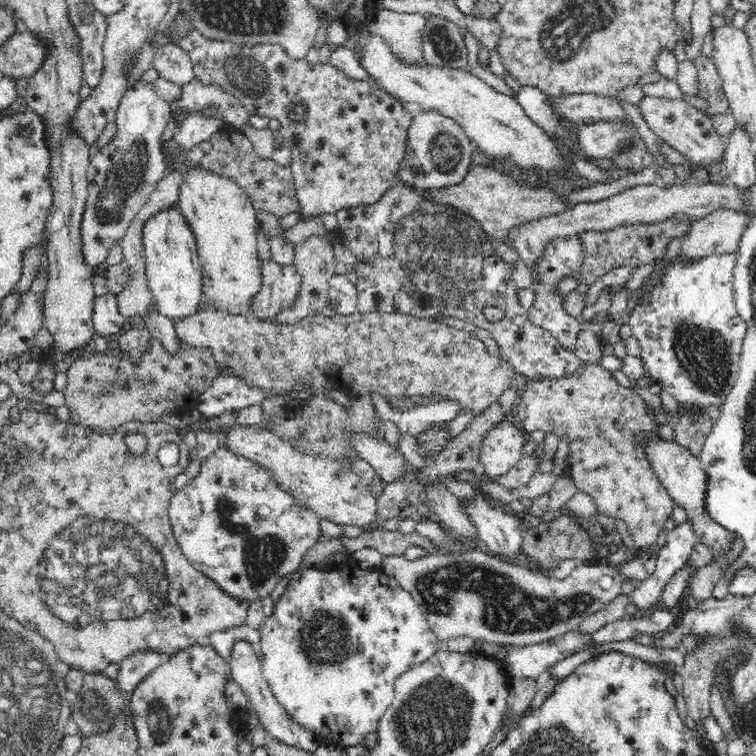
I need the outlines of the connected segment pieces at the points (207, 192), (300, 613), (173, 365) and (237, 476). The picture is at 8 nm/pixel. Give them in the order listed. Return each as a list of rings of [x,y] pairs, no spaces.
[[[195,167],[182,182],[178,203],[180,213],[194,235],[208,307],[220,315],[249,314],[256,294],[262,290],[262,263],[256,247],[259,222],[250,197],[235,182]]]
[[[308,568],[294,574],[292,582],[278,603],[274,606],[274,613],[265,617],[263,625],[258,629],[259,641],[261,642],[261,654],[258,657],[262,669],[263,678],[270,685],[276,702],[282,710],[290,717],[292,722],[302,725],[309,733],[318,737],[320,743],[335,744],[338,747],[349,747],[362,743],[368,732],[375,731],[380,722],[383,712],[393,699],[395,680],[412,665],[424,662],[430,655],[438,650],[440,642],[436,633],[430,628],[424,613],[420,612],[419,606],[412,596],[402,587],[396,584],[396,579],[382,572],[372,572],[368,569],[356,569],[352,572],[324,572]]]
[[[118,336],[104,337],[104,342],[88,349],[95,350],[94,355],[84,352],[70,360],[68,389],[64,391],[66,404],[71,408],[70,422],[98,427],[100,431],[111,433],[126,421],[158,422],[165,411],[178,408],[178,396],[186,396],[184,402],[196,400],[192,391],[198,388],[200,397],[218,378],[216,361],[210,357],[206,349],[194,348],[182,342],[182,349],[177,358],[172,359],[162,346],[152,338],[152,349],[139,359],[139,363],[131,363],[118,344]]]
[[[221,447],[202,464],[198,476],[175,492],[170,502],[171,530],[194,568],[208,575],[229,594],[251,602],[260,596],[267,597],[278,579],[298,566],[302,553],[323,539],[318,520],[313,512],[282,492],[267,472]]]

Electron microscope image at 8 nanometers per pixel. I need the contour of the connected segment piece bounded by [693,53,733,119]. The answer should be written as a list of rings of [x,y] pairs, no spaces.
[[[700,53],[693,58],[693,63],[697,70],[697,87],[693,95],[700,98],[702,102],[702,108],[699,111],[708,115],[710,119],[732,114],[733,110],[724,92],[716,59]]]

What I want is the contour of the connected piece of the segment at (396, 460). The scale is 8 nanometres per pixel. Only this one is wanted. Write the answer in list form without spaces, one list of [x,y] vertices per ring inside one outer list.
[[[356,436],[356,447],[366,460],[386,482],[402,476],[408,471],[407,461],[396,450],[385,442],[376,442],[367,436]]]

